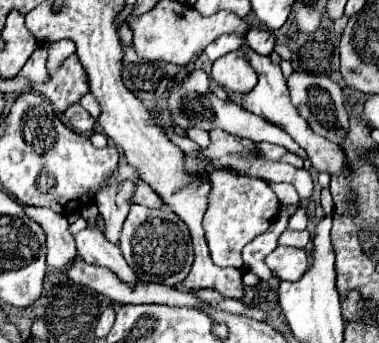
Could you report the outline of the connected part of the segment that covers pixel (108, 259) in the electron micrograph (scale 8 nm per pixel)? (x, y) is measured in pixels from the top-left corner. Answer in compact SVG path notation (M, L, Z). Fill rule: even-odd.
M96 229L80 231L76 235L76 247L78 247L80 259L112 269L128 285L134 285L134 281L138 281L138 275L134 273L134 269L126 265L126 259L122 257L120 247L110 245L110 241L106 241L102 231L96 231Z

